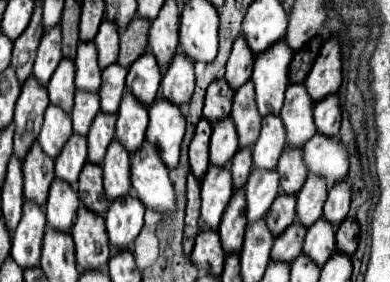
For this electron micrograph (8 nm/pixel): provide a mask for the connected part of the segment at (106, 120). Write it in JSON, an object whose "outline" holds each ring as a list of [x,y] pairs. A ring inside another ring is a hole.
{"outline":[[[99,111],[97,117],[93,119],[91,129],[87,133],[89,161],[91,163],[101,163],[103,161],[105,151],[115,137],[115,121],[117,121],[117,113],[103,113],[103,111]]]}

